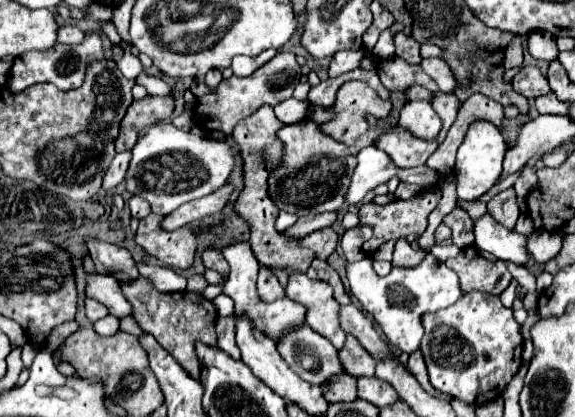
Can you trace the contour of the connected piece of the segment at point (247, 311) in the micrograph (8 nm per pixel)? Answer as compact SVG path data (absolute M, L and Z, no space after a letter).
M236 243L236 245L230 245L230 247L224 247L222 249L222 255L226 257L226 261L230 263L230 277L228 277L228 283L219 288L217 285L208 285L204 290L203 295L207 299L214 299L221 293L226 293L232 301L234 301L234 317L240 319L240 317L246 317L246 319L252 319L252 325L256 329L260 329L260 333L268 335L272 341L280 341L280 335L304 325L304 305L300 305L298 301L292 301L292 299L280 299L280 301L272 301L272 303L264 303L258 293L256 293L256 275L258 275L258 261L250 249L248 243Z

